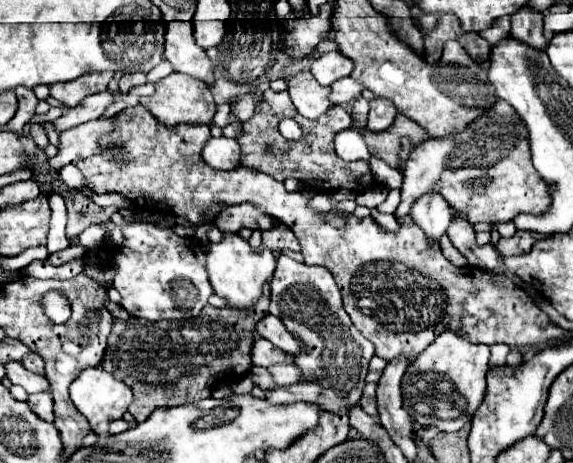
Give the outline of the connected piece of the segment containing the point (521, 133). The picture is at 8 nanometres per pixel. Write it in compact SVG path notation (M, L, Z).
M498 100L488 112L482 114L482 118L478 118L478 122L472 122L466 130L446 138L428 138L426 142L414 146L404 166L404 184L400 188L402 202L394 212L394 216L396 218L406 216L410 212L410 206L428 190L440 192L456 212L466 212L470 224L478 222L500 224L510 222L516 214L544 214L550 208L548 186L532 166L526 124L520 118L516 118L516 114L512 116L512 112L514 112L512 106Z

